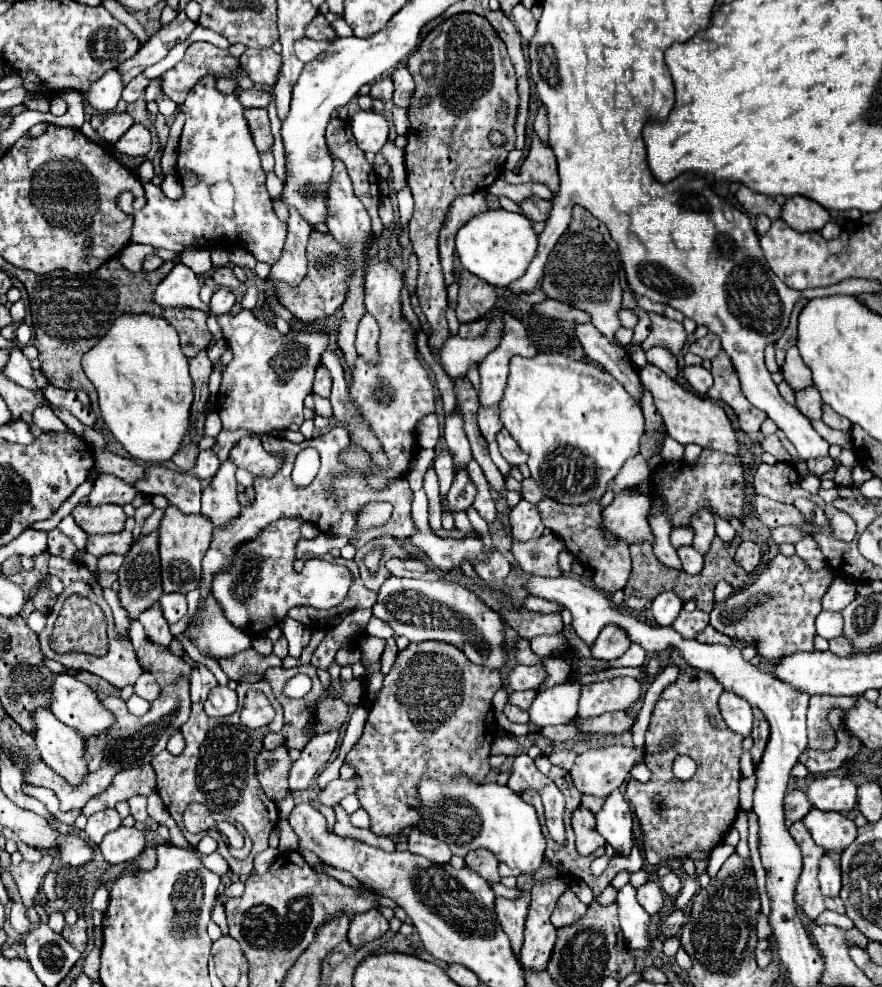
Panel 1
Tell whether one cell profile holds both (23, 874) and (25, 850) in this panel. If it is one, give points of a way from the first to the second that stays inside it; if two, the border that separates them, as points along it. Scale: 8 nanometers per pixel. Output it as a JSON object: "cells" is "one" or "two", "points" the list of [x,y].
{"cells":"two","points":[[23,861],[29,863],[36,863],[39,862],[43,858],[43,855],[45,854]]}

